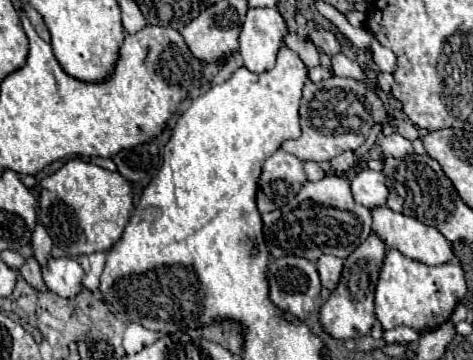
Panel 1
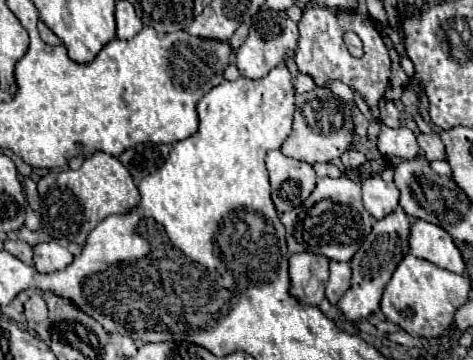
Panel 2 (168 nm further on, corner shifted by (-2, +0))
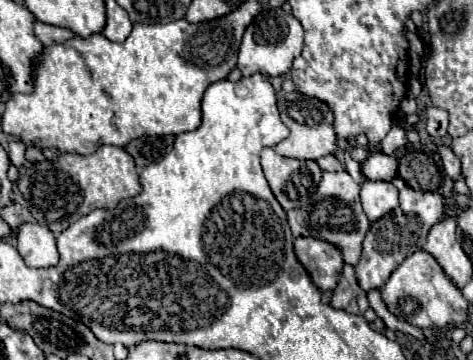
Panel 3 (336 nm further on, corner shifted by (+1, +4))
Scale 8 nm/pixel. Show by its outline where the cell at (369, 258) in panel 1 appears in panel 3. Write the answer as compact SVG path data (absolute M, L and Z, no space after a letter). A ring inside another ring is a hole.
M403 188L399 192L401 204L385 214L383 218L375 220L363 240L363 252L359 258L359 264L355 266L355 276L361 286L361 290L369 292L375 288L381 288L391 272L417 248L421 248L421 242L425 240L429 228L443 218L443 196L433 192L415 192Z

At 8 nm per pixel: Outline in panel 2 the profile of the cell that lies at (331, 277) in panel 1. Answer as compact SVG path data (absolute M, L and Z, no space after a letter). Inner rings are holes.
M330 262L330 278L326 282L326 298L332 306L338 304L338 300L344 296L344 292L350 288L352 270L346 262Z

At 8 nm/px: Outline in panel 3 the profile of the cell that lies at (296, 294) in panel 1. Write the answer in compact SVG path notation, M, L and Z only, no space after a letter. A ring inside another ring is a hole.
M297 238L295 240L295 256L301 266L309 272L311 282L317 290L333 290L337 286L337 276L341 274L343 260L341 252L323 240Z

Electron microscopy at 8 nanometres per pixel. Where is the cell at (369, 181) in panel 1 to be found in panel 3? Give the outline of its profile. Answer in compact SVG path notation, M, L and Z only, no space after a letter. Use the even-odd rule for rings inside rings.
M365 180L361 186L361 204L371 222L379 220L383 214L397 208L399 198L391 182L373 182Z

